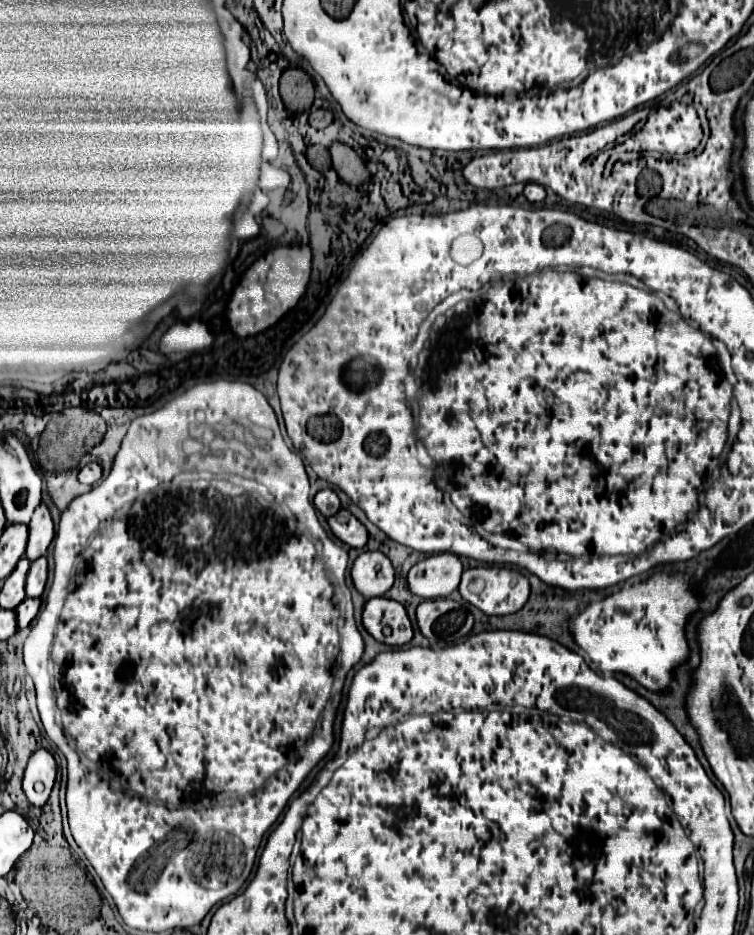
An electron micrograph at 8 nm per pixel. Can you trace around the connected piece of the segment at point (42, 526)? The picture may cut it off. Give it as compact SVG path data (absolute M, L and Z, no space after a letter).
M41 503L29 523L29 543L27 543L27 559L35 561L37 557L47 553L47 547L53 539L53 519L51 519L51 511L45 503Z

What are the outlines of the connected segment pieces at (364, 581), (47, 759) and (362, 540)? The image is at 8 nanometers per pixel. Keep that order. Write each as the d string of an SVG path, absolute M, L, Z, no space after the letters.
M381 551L361 553L351 567L353 585L365 599L383 597L393 587L393 577L393 565Z
M43 747L37 749L31 755L23 775L23 791L31 805L35 807L45 805L45 801L49 799L51 787L55 783L55 775L57 775L57 763L53 755Z
M341 509L333 517L329 517L327 523L329 523L333 535L337 539L341 539L343 543L347 543L349 547L361 549L367 543L367 537L369 537L367 529L347 509Z

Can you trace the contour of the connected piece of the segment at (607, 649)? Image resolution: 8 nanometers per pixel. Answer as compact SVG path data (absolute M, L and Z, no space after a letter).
M657 573L649 581L629 587L627 591L621 589L615 595L609 595L607 599L591 603L585 611L569 619L569 627L575 635L575 641L583 647L583 651L591 657L591 661L603 669L605 673L627 673L633 679L637 679L641 685L645 685L651 691L667 689L671 683L671 671L675 665L687 659L687 643L683 625L691 611L695 611L699 605L699 597L695 595L691 583L683 575L665 575Z

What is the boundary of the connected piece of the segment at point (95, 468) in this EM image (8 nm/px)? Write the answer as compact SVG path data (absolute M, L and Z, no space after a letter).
M89 463L89 465L85 465L85 467L79 471L79 481L81 481L83 485L95 485L95 483L101 479L101 475L103 475L101 465L99 465L99 463Z

